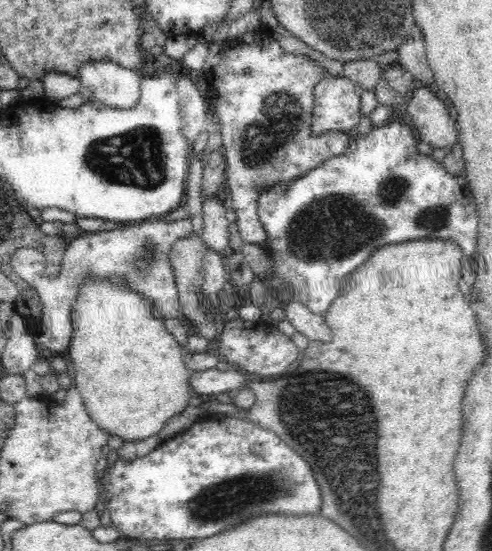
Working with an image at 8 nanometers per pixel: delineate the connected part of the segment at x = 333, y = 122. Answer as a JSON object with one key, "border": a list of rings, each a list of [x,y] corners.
{"border":[[[326,74],[313,89],[313,134],[337,131],[351,137],[363,116],[361,93],[359,85],[345,76]]]}

